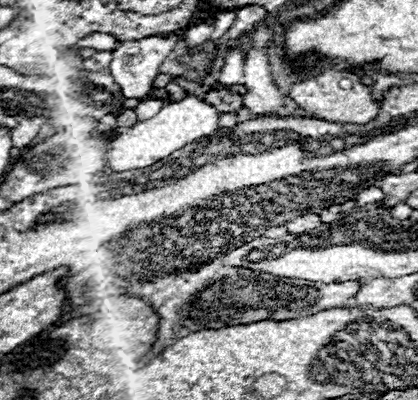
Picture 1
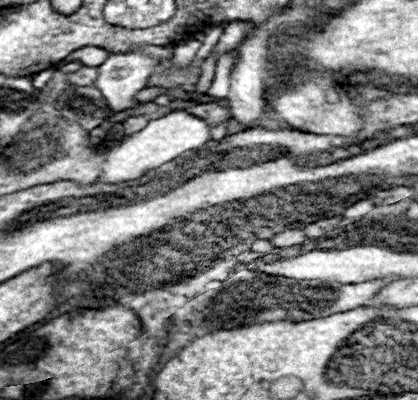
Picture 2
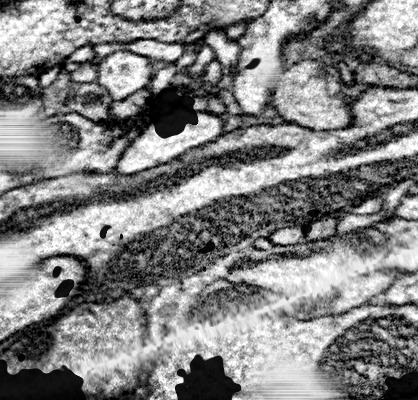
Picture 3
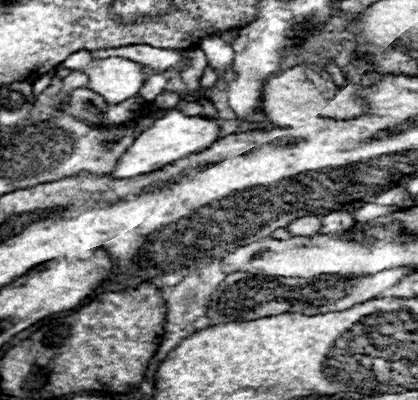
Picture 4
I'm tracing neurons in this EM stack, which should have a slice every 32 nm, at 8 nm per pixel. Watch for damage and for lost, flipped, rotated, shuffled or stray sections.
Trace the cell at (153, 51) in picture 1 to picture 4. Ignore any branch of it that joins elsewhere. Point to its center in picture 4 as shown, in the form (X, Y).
(118, 80)

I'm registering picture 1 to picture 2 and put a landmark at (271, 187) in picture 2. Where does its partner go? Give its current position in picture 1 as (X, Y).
(283, 173)

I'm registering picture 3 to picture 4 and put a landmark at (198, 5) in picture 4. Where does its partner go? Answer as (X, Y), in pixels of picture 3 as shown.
(204, 0)

